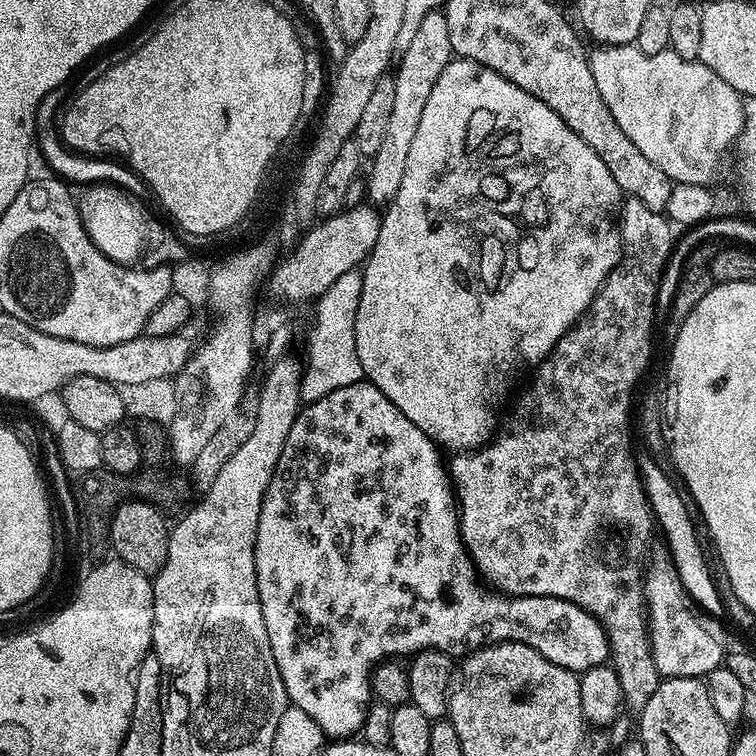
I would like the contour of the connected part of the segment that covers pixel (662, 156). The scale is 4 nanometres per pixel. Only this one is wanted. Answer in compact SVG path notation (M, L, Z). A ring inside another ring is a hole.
M606 44L593 49L589 53L591 73L619 129L673 183L711 185L726 154L731 148L733 151L744 129L744 98L740 92L704 63L682 59L671 49L654 55L643 54L633 44Z

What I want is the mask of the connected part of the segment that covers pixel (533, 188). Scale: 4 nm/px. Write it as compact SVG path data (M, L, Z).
M451 59L445 69L442 70L441 76L434 85L434 90L430 93L430 98L427 99L426 108L422 113L422 120L415 133L414 142L411 143L410 154L407 155L402 184L398 187L397 196L383 213L380 229L378 230L378 242L372 248L372 252L362 268L364 281L362 282L361 301L358 304L356 336L358 359L362 364L367 383L378 386L378 390L382 390L382 394L386 394L386 398L390 398L390 402L394 402L394 406L398 406L398 410L402 410L402 414L406 414L406 418L410 418L410 422L414 422L414 426L418 426L418 430L422 430L427 434L441 449L452 448L453 453L458 453L483 448L492 439L498 427L495 412L499 410L500 403L503 402L504 395L508 392L508 384L504 379L507 376L514 375L516 372L516 368L512 364L539 366L552 353L552 347L587 312L594 302L594 298L600 293L600 288L606 282L606 278L618 266L622 255L622 241L616 215L621 211L621 208L622 193L618 182L614 182L614 174L610 174L606 162L602 162L602 158L598 158L598 154L594 154L594 150L590 150L590 146L586 146L586 142L582 142L582 138L578 138L578 134L574 134L574 130L570 130L570 126L566 126L566 122L562 122L562 118L558 118L558 114L554 114L554 110L550 110L550 106L546 106L546 102L538 102L538 98L534 98L530 94L526 94L526 90L514 86L514 82L502 78L502 74L498 74L481 64L476 64L473 60Z

